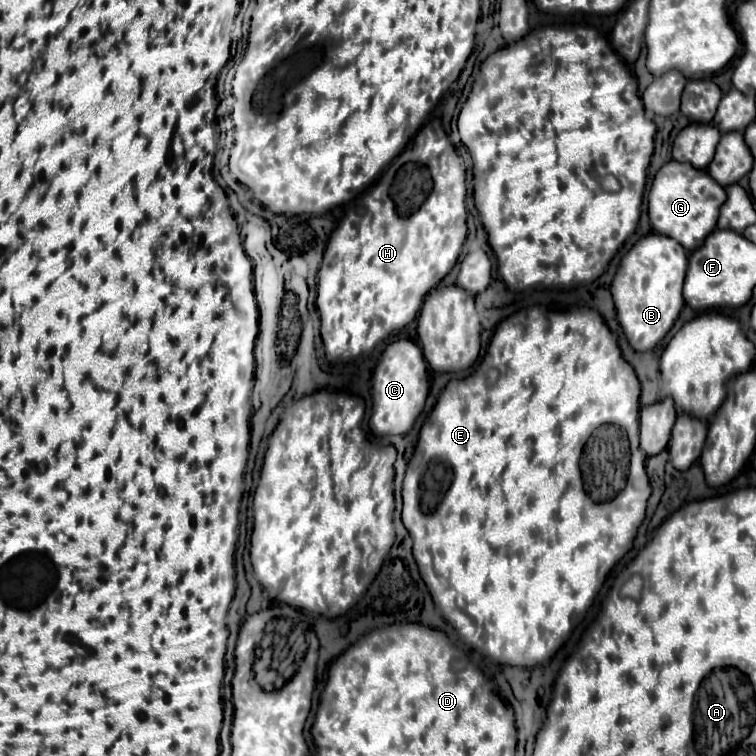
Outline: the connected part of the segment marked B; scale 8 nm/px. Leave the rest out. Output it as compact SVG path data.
M651 232L635 242L623 256L611 284L611 294L619 324L635 350L655 348L671 330L683 308L683 278L687 270L687 252L669 236Z

